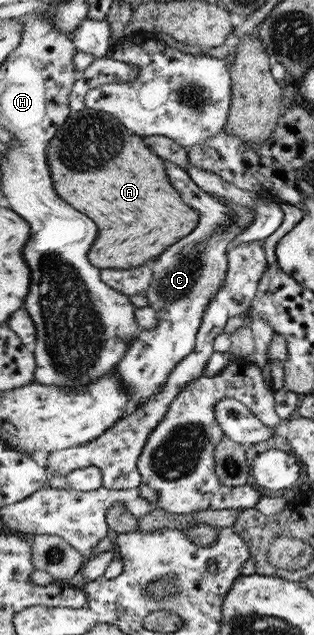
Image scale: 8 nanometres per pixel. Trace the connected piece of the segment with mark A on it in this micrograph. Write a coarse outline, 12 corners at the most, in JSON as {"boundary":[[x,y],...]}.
{"boundary":[[70,111],[55,190],[99,222],[90,260],[146,265],[198,214],[115,115]]}

